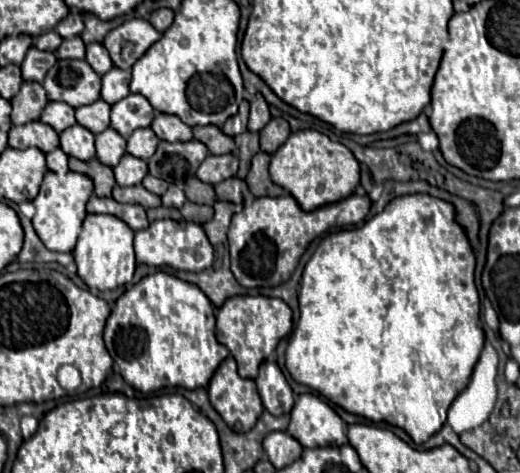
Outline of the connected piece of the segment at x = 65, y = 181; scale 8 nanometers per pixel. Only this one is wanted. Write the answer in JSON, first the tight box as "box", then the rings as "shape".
{"box":[31,171,93,253],"shape":[[[49,171],[45,175],[39,195],[33,201],[35,217],[31,219],[31,223],[35,233],[49,251],[61,251],[61,253],[73,251],[77,243],[77,235],[81,231],[81,223],[87,215],[85,205],[91,195],[93,195],[93,181],[87,175],[77,175],[73,171],[69,171],[67,175],[53,175]]]}

